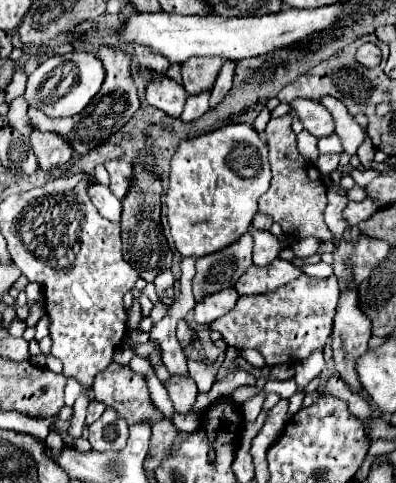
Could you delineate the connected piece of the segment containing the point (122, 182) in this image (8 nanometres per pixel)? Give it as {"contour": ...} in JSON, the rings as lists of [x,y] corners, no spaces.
{"contour":[[[113,160],[113,162],[107,162],[105,164],[109,176],[111,176],[111,192],[123,202],[127,192],[131,190],[133,182],[135,182],[135,176],[133,176],[133,166],[123,162],[123,160]]]}

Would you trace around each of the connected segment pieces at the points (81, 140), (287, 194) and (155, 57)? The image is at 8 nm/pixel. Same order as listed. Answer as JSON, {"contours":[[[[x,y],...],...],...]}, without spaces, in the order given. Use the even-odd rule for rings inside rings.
{"contours":[[[[101,48],[99,58],[107,72],[105,82],[103,82],[99,94],[95,94],[95,98],[87,104],[87,108],[83,112],[79,112],[77,116],[71,116],[71,118],[51,118],[49,120],[49,118],[45,118],[45,114],[41,110],[29,110],[29,120],[35,126],[35,130],[53,132],[53,134],[65,138],[77,156],[85,156],[89,150],[105,144],[107,138],[111,134],[115,134],[119,128],[123,128],[139,110],[139,98],[137,98],[137,90],[135,90],[135,84],[131,78],[131,70],[129,70],[131,56],[125,50]]],[[[291,116],[283,118],[271,118],[265,128],[265,140],[269,144],[269,164],[271,164],[271,186],[259,200],[259,212],[267,214],[277,222],[285,234],[291,238],[297,236],[297,240],[315,236],[319,240],[333,240],[333,234],[323,222],[323,210],[327,206],[325,186],[321,182],[319,170],[307,162],[297,150],[297,134],[291,130]]],[[[135,46],[135,56],[137,56],[137,62],[151,72],[165,74],[169,68],[169,62],[161,54],[151,54],[151,50],[143,50],[141,46]]]]}

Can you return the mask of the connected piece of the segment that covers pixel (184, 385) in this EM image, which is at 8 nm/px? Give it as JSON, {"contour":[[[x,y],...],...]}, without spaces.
{"contour":[[[171,378],[165,384],[169,398],[175,404],[175,410],[179,414],[191,414],[193,406],[195,406],[195,398],[197,398],[197,386],[191,378]]]}

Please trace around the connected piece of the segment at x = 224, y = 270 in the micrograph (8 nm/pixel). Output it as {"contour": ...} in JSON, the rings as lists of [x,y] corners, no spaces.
{"contour":[[[245,232],[237,242],[229,244],[225,250],[201,256],[197,260],[197,274],[193,278],[195,302],[201,302],[205,296],[215,294],[225,288],[233,288],[235,282],[253,266],[251,260],[253,238]]]}

